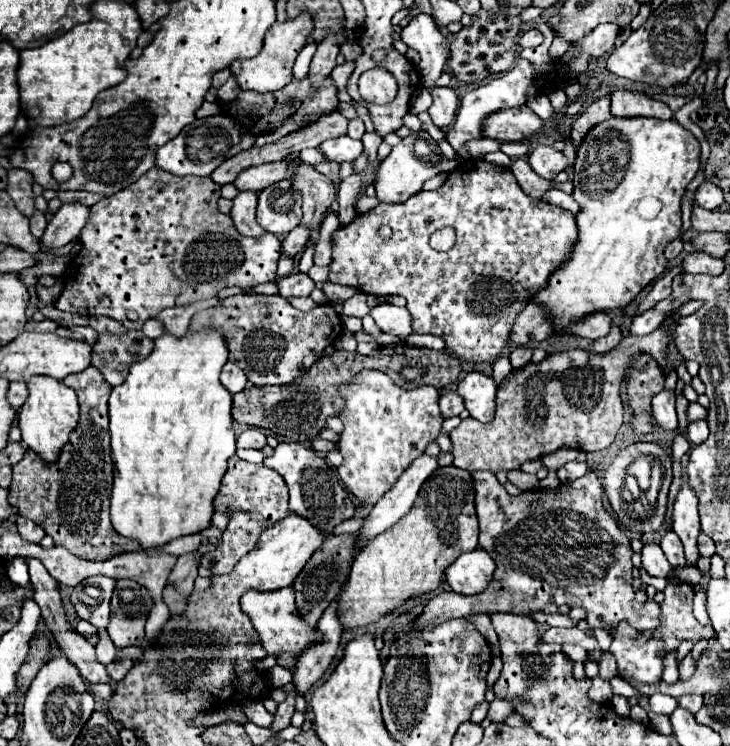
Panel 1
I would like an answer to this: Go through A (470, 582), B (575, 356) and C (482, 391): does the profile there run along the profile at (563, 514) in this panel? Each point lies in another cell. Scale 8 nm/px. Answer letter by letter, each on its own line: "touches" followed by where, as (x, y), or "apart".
A: touches (490, 580)
B: touches (483, 470)
C: apart

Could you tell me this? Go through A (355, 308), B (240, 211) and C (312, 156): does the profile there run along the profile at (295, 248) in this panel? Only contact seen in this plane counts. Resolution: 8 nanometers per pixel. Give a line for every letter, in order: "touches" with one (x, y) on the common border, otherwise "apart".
A: apart
B: apart
C: apart

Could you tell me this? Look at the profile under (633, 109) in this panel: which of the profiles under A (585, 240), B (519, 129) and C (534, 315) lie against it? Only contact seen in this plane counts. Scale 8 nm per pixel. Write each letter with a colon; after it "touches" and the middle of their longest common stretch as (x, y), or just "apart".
A: touches (642, 117)
B: apart
C: apart

